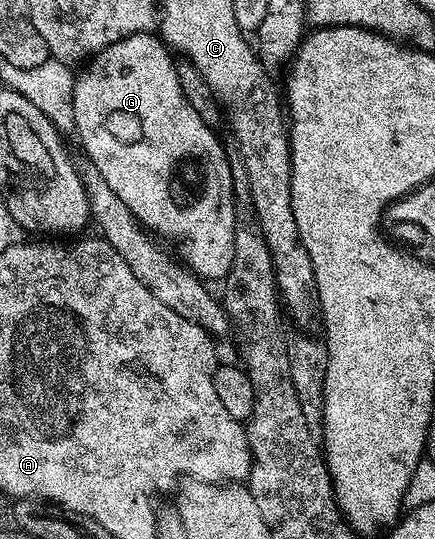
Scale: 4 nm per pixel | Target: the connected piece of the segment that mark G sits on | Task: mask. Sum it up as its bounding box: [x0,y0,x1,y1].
[74,32,234,282]

